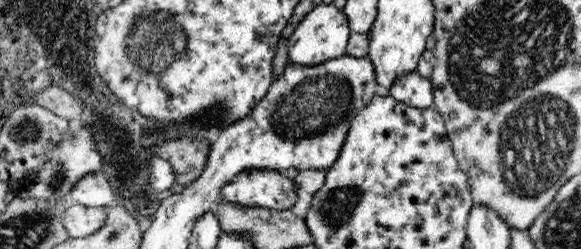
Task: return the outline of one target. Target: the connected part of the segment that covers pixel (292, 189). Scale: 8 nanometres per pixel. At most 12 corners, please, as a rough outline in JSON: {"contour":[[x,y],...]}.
{"contour":[[250,169],[222,187],[220,199],[272,211],[298,202],[296,181]]}

